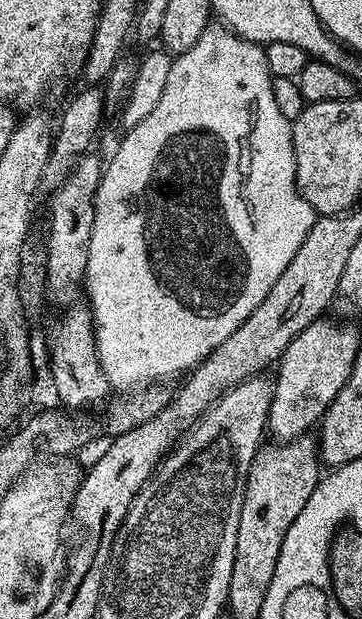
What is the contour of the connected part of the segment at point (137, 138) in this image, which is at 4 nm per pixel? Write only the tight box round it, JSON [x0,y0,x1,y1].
[84,25,316,393]

